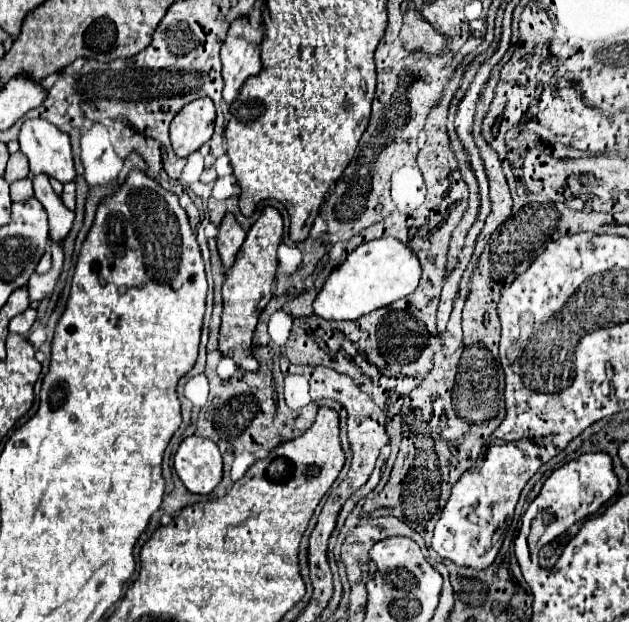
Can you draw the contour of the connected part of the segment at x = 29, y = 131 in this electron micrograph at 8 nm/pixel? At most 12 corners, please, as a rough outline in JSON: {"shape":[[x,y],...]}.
{"shape":[[42,118],[18,142],[32,174],[76,178],[70,138]]}

